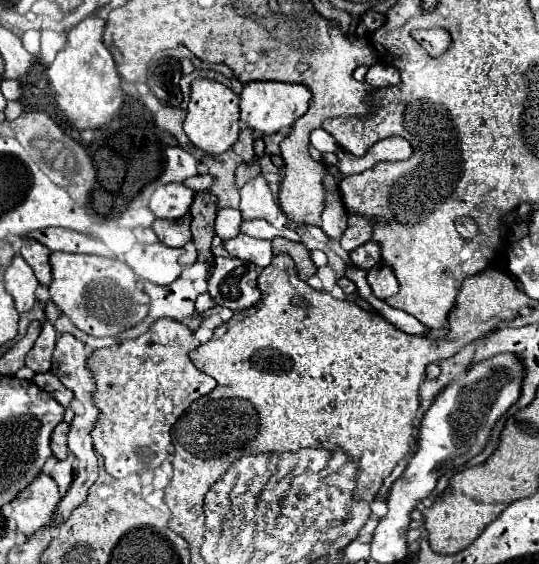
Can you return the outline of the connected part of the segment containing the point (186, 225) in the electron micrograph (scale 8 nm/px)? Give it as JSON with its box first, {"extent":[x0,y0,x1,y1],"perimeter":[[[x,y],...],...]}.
{"extent":[152,214,192,248],"perimeter":[[[186,214],[186,218],[176,218],[176,220],[156,218],[152,224],[152,230],[156,232],[156,236],[160,238],[162,244],[180,248],[186,242],[190,242],[190,238],[192,238],[190,236],[190,220],[192,220],[190,214]]]}

